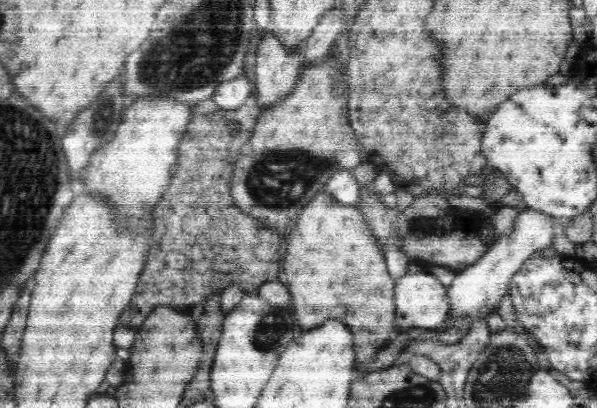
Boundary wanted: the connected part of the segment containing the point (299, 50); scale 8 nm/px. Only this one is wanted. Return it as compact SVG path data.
M268 34L259 39L259 46L256 52L256 90L258 90L257 99L259 103L268 108L269 105L281 103L293 91L294 84L299 78L301 68L303 67L304 45L296 47L293 51L286 51L278 39Z

